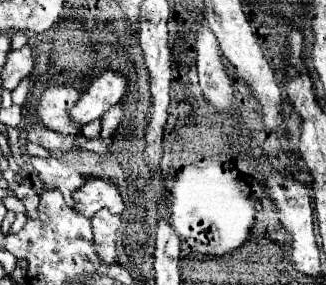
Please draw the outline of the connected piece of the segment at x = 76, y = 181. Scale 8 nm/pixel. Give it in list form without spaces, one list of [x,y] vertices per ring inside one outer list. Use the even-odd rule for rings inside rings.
[[[31,158],[33,170],[37,174],[37,178],[43,182],[45,188],[57,188],[65,202],[69,206],[73,206],[73,190],[77,190],[77,186],[83,184],[85,176],[81,176],[75,168],[63,164],[57,158]]]

